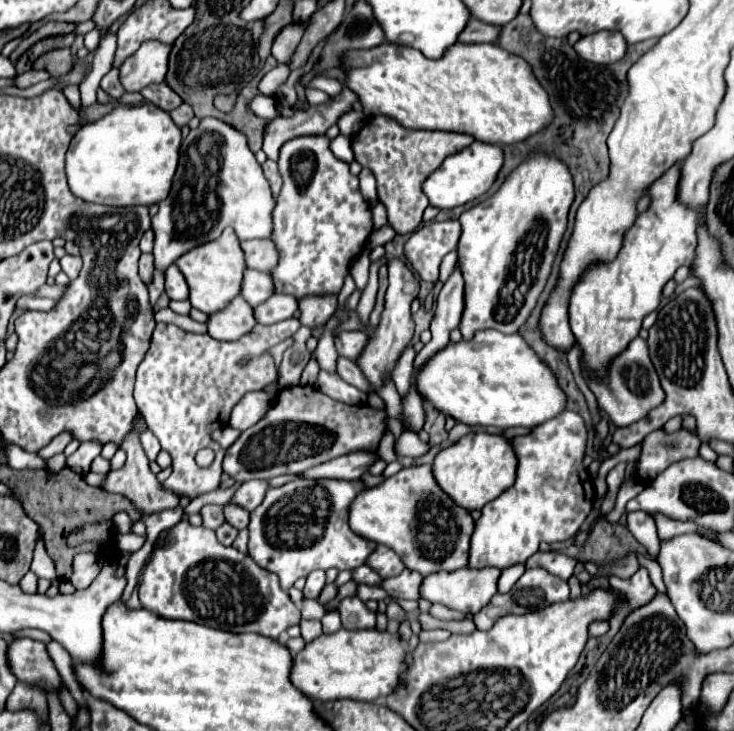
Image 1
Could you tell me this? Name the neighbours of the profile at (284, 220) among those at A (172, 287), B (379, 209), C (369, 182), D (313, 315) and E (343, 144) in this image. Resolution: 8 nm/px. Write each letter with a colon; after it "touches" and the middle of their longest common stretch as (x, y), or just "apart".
A: apart
B: touches (372, 218)
C: touches (362, 193)
D: touches (318, 295)
E: touches (337, 155)

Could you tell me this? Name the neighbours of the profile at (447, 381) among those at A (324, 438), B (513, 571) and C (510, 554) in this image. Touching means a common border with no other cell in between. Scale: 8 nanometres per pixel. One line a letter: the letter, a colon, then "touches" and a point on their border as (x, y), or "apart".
A: apart
B: apart
C: touches (548, 420)

